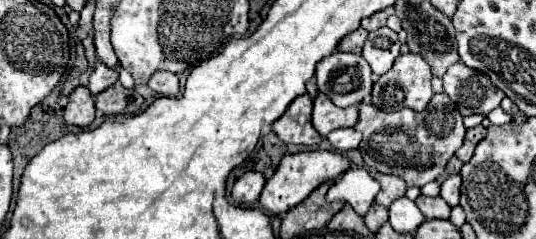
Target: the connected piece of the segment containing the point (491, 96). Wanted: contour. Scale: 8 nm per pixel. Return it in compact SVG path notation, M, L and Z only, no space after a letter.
M463 62L453 64L445 72L443 88L445 94L459 106L459 112L463 116L469 114L487 116L505 98L505 94L493 86L487 74L473 70Z

